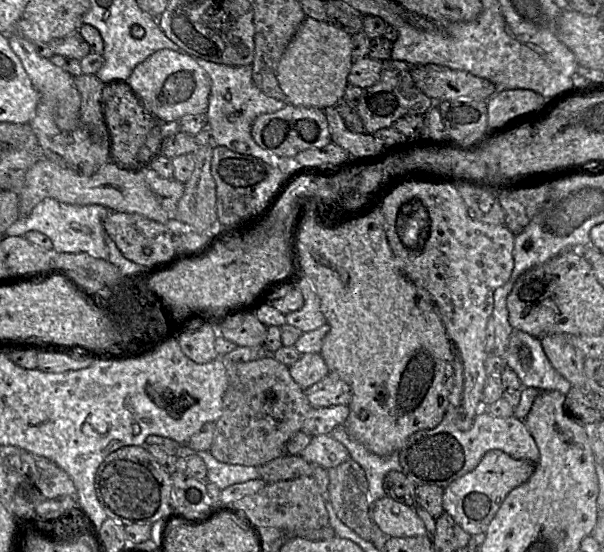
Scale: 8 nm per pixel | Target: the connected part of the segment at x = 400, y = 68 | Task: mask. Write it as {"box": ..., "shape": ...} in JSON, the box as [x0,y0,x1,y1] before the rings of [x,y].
{"box":[356,61,435,134],"shape":[[[383,61],[381,77],[375,85],[363,89],[363,96],[356,107],[368,134],[389,128],[405,115],[423,115],[432,108],[435,100],[426,96],[415,84],[411,75],[412,66],[404,61]]]}

